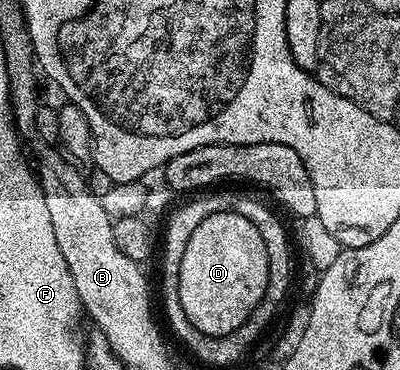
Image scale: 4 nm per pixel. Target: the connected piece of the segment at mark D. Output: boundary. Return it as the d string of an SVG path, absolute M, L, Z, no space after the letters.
M234 212L205 215L182 243L177 292L186 317L213 339L231 336L263 301L268 283L268 257L261 228L253 218Z

